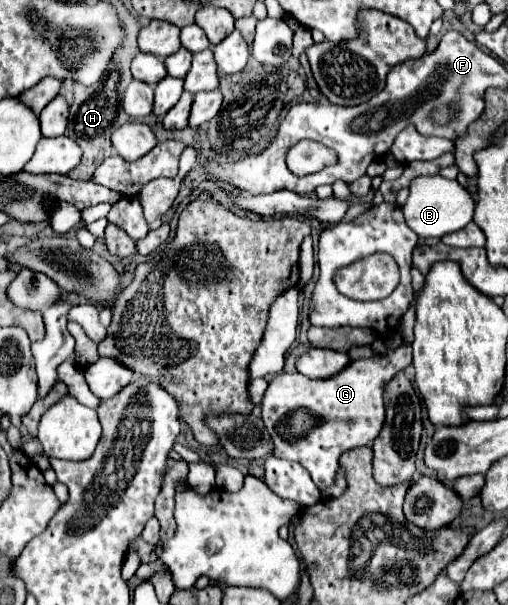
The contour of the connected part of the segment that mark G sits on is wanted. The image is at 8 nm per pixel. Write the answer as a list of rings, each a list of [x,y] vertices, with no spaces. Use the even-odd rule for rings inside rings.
[[[401,343],[385,355],[375,353],[369,359],[351,361],[327,379],[309,379],[301,373],[273,377],[261,401],[261,419],[273,439],[275,457],[301,463],[321,491],[331,487],[339,469],[339,455],[359,445],[373,445],[385,423],[385,387],[407,365],[411,365],[411,345]]]

